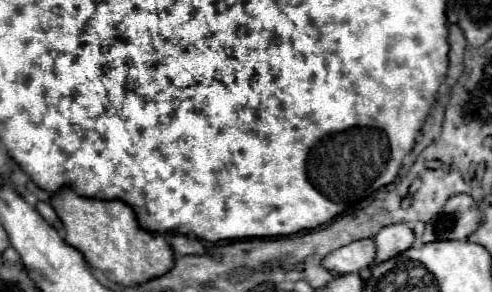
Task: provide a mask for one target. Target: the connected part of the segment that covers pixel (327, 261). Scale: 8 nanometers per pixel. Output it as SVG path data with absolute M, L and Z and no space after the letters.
M361 239L361 241L353 241L333 253L329 253L323 259L323 267L329 271L335 271L339 275L349 275L349 273L361 275L361 271L365 271L373 265L375 255L377 255L375 241Z

